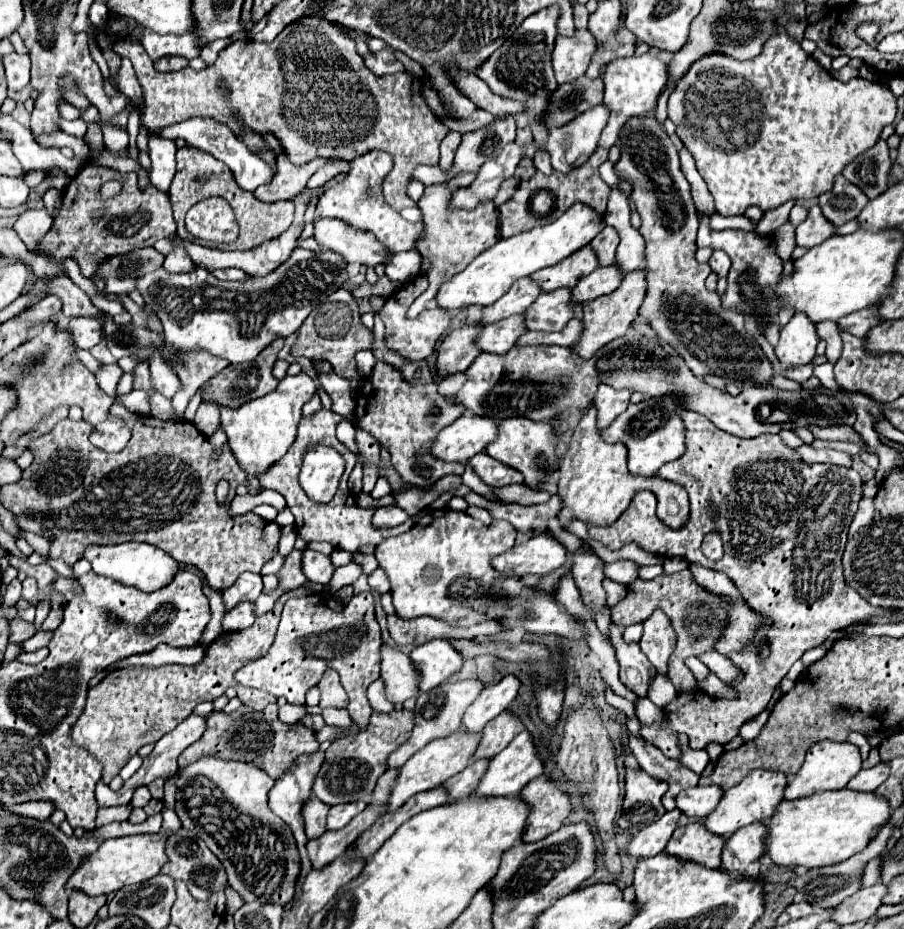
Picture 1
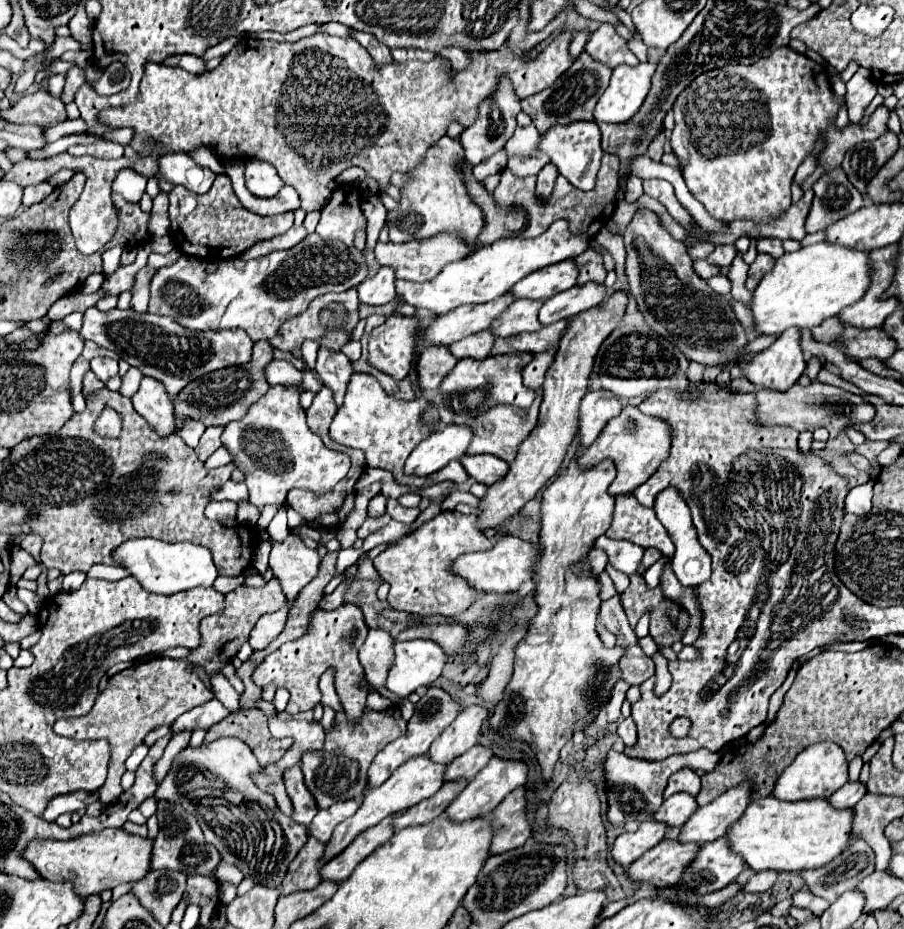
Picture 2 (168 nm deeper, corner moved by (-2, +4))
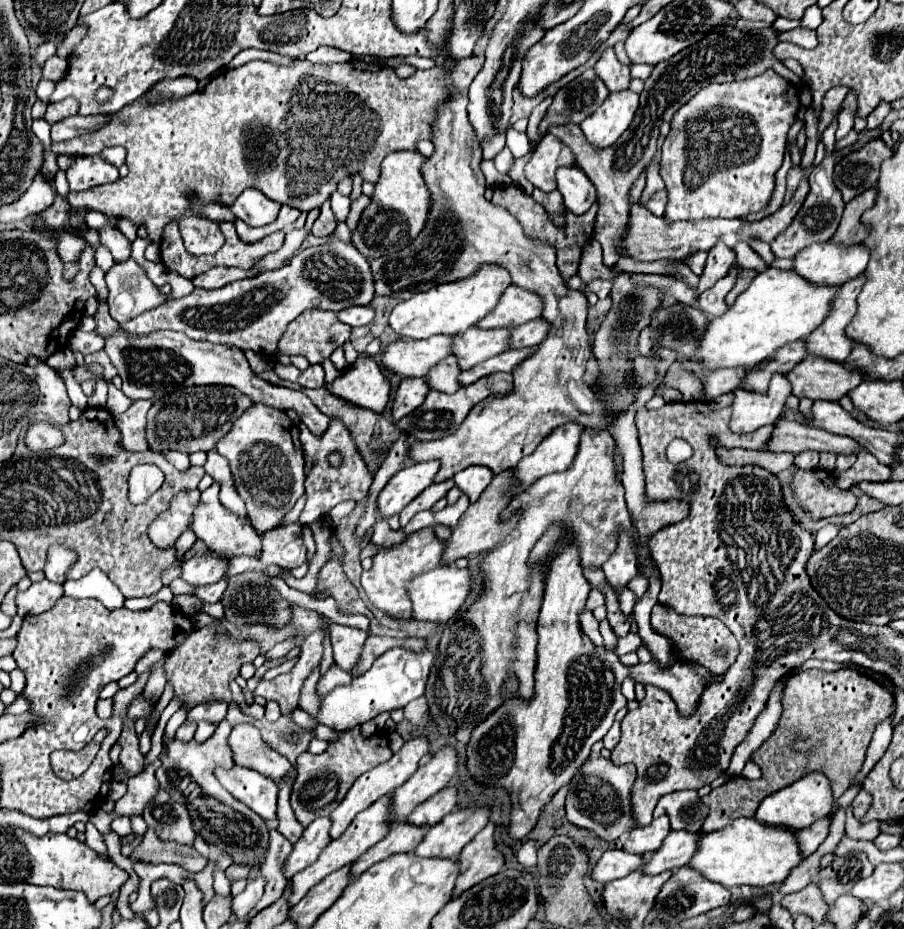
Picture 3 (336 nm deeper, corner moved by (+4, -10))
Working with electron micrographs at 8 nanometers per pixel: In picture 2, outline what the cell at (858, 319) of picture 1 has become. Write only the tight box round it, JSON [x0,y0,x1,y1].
[810,316,844,344]

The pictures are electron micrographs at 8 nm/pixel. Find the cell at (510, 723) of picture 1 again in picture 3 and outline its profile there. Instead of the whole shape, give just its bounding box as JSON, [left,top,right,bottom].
[408,786,458,824]

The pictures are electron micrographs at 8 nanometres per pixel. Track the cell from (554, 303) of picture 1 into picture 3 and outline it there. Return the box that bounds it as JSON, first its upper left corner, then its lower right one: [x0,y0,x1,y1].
[452,328,510,370]

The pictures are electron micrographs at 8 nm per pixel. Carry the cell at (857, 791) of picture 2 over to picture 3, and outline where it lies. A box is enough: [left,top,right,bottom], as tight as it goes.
[798,816,830,856]

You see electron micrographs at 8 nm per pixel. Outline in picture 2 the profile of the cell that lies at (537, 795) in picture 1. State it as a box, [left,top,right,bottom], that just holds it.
[490,788,532,854]

